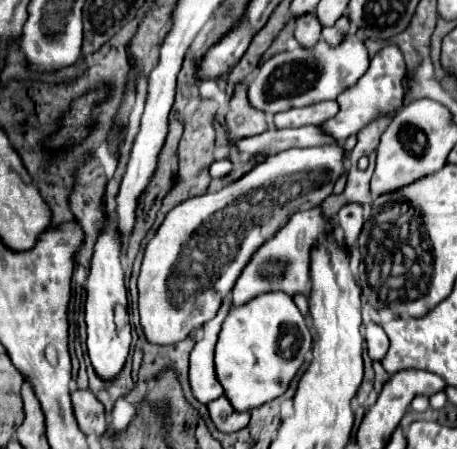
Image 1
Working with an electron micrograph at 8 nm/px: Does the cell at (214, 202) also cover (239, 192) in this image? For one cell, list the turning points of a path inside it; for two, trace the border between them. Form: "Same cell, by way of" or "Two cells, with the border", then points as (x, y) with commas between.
Same cell, by way of (227, 194)

